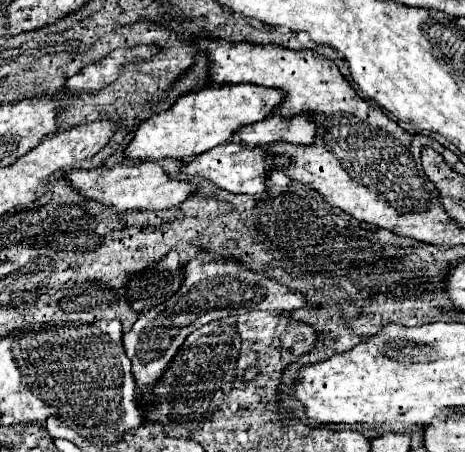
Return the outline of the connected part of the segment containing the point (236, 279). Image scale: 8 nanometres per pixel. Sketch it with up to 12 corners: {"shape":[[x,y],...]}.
{"shape":[[208,253],[124,334],[134,380],[162,376],[190,332],[306,298]]}

